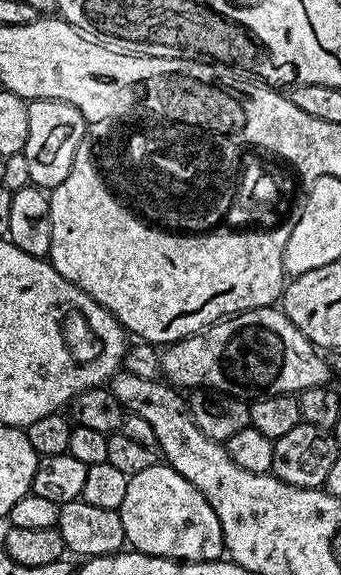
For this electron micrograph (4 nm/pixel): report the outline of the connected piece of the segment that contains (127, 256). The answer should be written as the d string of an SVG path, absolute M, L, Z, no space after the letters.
M84 143L77 145L77 153L73 157L73 165L69 169L69 177L61 181L50 192L51 216L53 217L53 241L51 242L51 254L49 261L65 281L80 287L93 301L97 301L123 326L124 331L130 333L136 340L156 345L170 345L178 343L181 339L187 339L191 335L198 335L206 327L226 319L228 315L237 315L240 311L257 309L258 307L270 307L280 302L285 286L285 272L283 270L283 254L285 253L285 241L289 241L289 233L293 233L293 227L283 227L283 231L275 231L275 235L211 235L211 239L167 239L167 235L155 235L155 231L147 231L147 227L139 227L135 219L127 219L111 199L107 199L107 191L99 187L99 179L95 179L95 170L91 168L91 159Z

